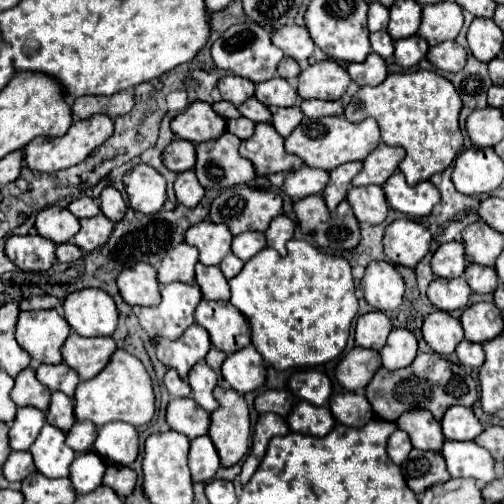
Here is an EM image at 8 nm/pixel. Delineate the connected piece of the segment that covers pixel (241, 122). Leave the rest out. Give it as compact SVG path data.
M236 118L236 120L228 120L226 122L226 130L234 136L238 136L240 140L246 140L254 134L254 122L248 118Z

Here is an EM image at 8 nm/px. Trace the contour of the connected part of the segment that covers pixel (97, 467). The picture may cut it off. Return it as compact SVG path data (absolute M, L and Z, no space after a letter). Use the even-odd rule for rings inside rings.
M96 452L78 454L70 468L70 480L76 494L88 494L102 484L106 462Z

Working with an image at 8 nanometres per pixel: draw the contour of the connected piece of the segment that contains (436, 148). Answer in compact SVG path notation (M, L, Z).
M416 70L408 74L388 74L378 86L362 86L344 110L350 122L374 118L380 126L382 140L390 146L402 146L406 158L400 162L400 172L408 186L428 180L436 172L444 172L462 150L462 132L458 128L458 114L462 100L458 92L436 72Z

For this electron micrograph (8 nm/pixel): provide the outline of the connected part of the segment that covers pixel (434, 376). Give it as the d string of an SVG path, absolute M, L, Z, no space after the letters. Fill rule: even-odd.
M428 352L428 354L418 354L408 368L402 368L396 372L388 372L386 368L380 368L370 380L370 384L366 386L366 398L374 414L388 422L394 422L402 412L412 408L428 408L436 420L442 420L444 412L454 404L472 406L478 398L478 390L476 390L476 382L464 370L462 364L448 362L440 354ZM426 382L430 386L428 400L426 400Z

